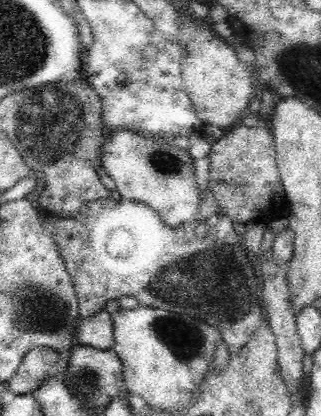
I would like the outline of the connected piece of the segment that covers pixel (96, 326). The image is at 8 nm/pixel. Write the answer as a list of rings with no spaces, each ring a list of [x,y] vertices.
[[[105,309],[91,315],[91,318],[83,319],[75,334],[76,345],[91,346],[98,350],[114,349],[114,341],[113,316]]]

